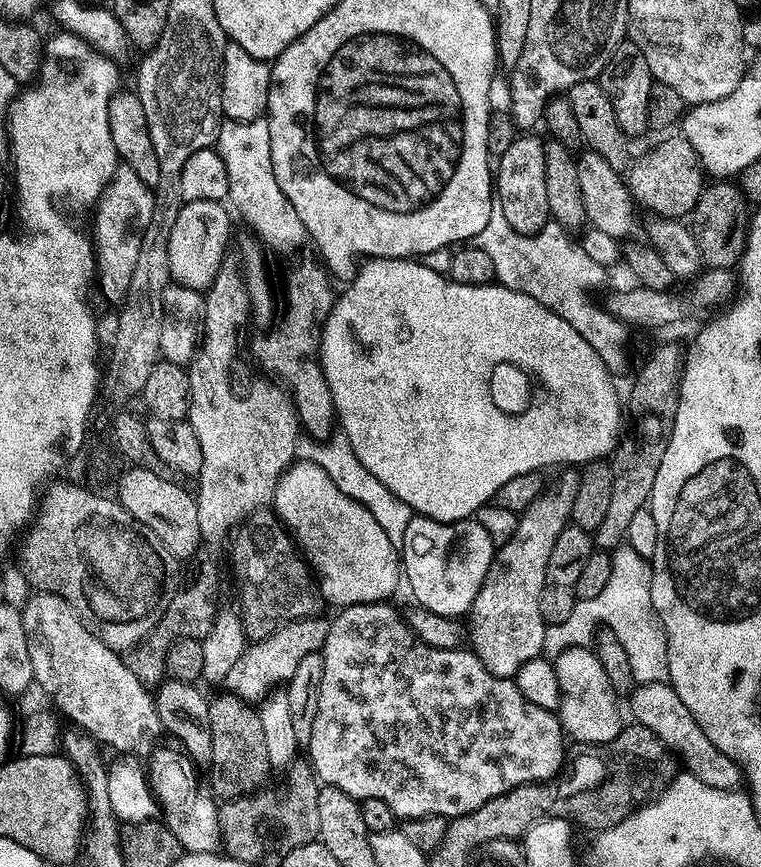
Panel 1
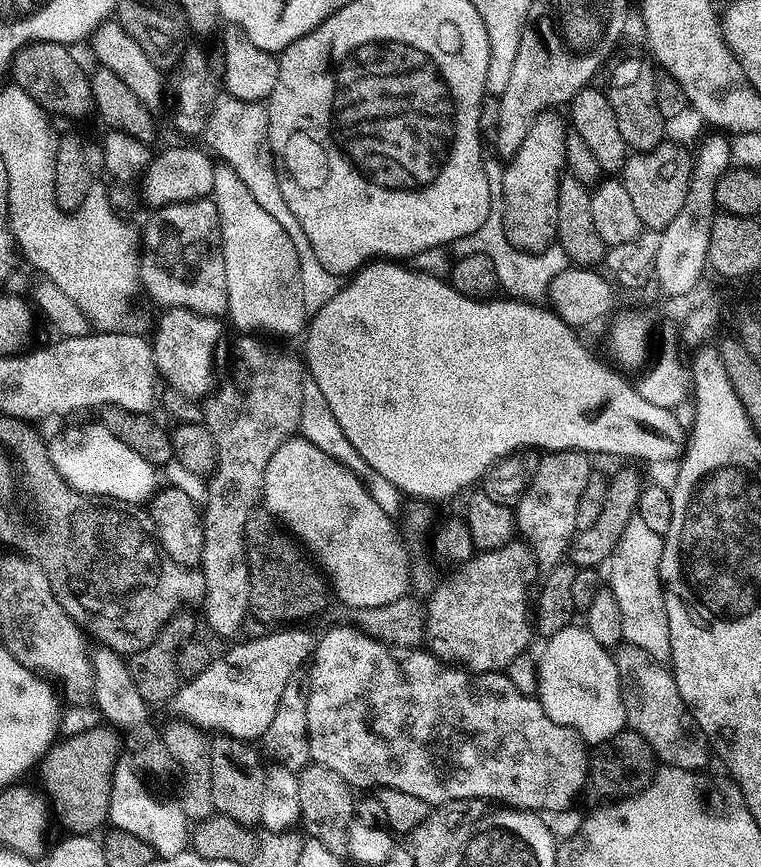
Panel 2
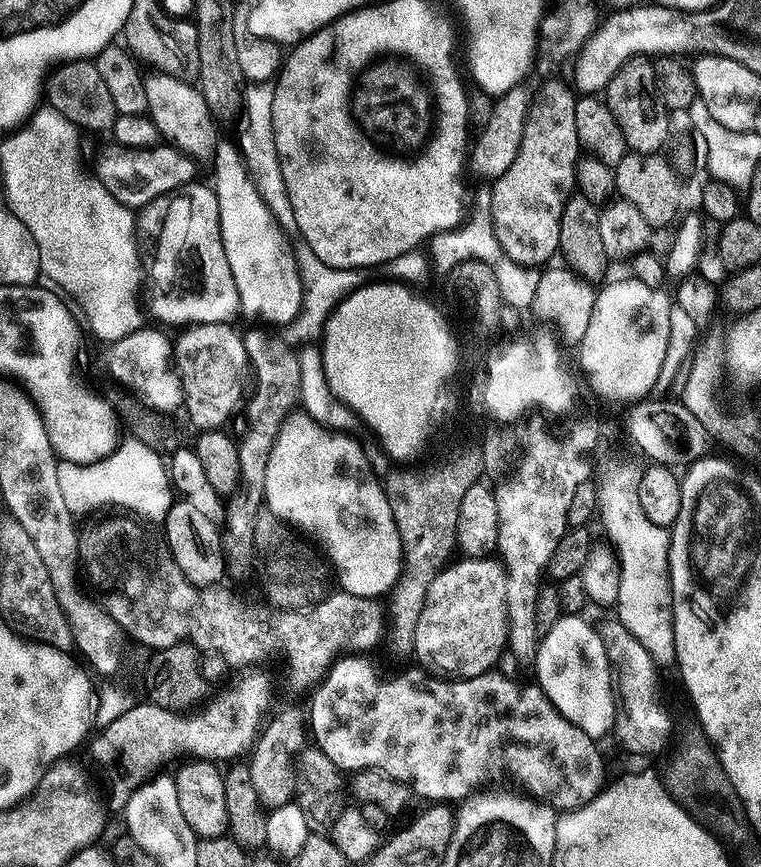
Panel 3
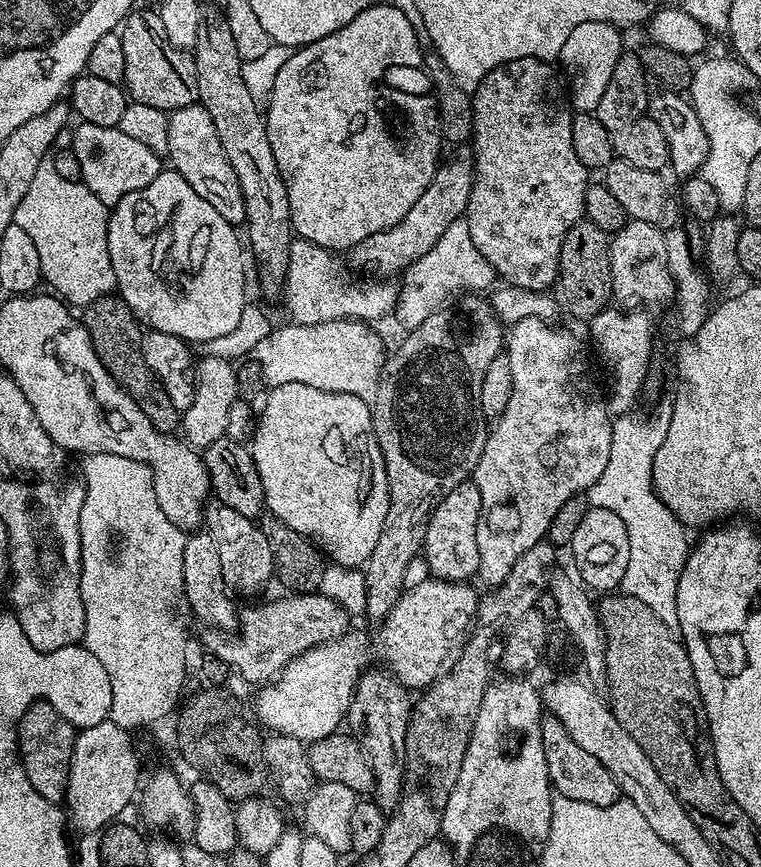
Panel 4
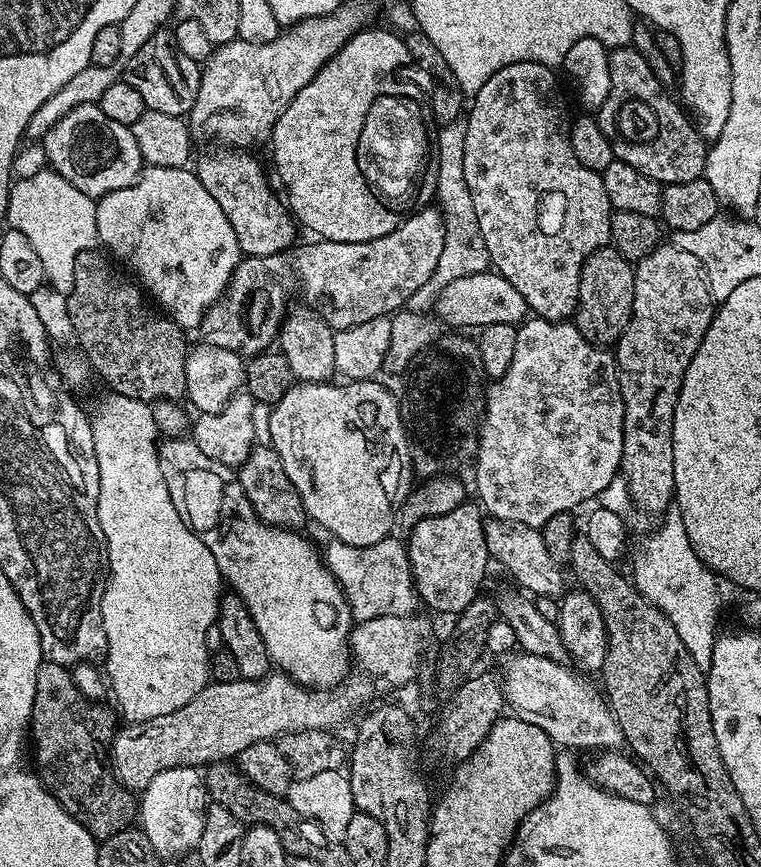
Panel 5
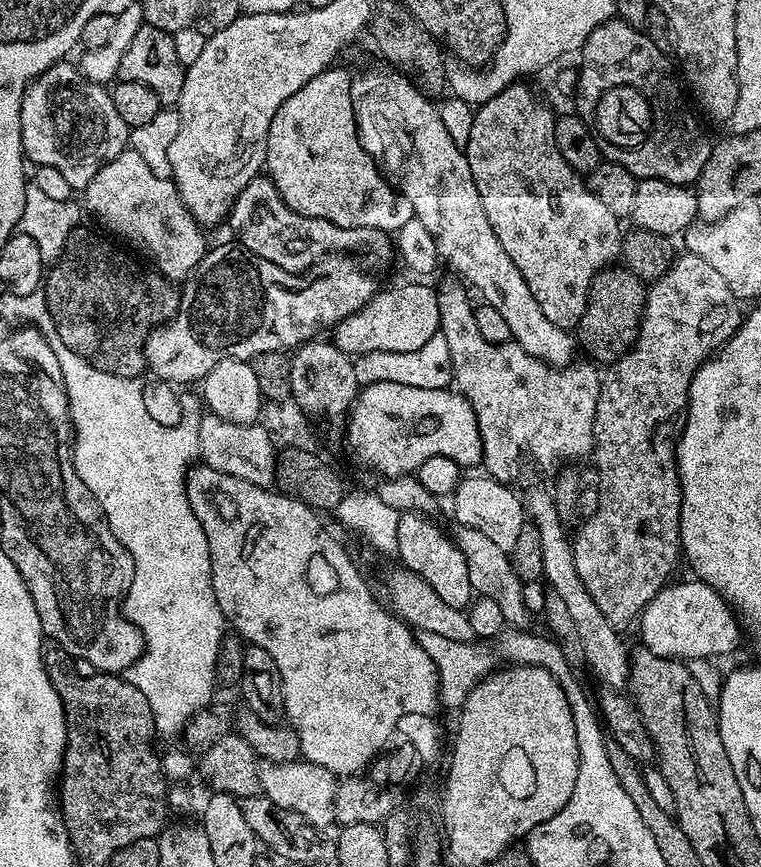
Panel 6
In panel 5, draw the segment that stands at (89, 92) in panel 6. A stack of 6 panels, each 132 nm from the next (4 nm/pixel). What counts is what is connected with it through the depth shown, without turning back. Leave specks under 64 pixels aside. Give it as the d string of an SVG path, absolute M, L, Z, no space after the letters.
M99 103L74 106L70 114L58 118L42 138L44 156L53 172L62 174L66 182L78 186L82 194L99 198L114 190L130 186L145 167L138 142L134 142L131 127L113 122L102 114Z

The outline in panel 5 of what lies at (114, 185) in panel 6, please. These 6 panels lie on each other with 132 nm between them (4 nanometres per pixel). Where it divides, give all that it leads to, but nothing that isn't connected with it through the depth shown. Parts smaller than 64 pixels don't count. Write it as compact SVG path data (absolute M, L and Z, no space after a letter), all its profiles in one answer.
M188 166L145 167L130 186L99 197L96 200L96 238L101 245L105 244L109 248L107 251L125 269L132 268L128 270L141 289L178 327L185 330L199 329L203 325L208 309L228 291L232 276L242 259L238 238L234 238L234 226L230 226L230 218L222 214L222 206L214 202L210 190L202 186L195 171Z

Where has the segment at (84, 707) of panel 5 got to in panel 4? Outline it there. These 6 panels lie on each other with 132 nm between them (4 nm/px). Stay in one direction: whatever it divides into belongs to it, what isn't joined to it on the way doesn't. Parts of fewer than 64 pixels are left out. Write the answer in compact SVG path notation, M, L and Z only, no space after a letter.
M37 700L22 714L18 725L18 751L20 762L24 765L24 773L42 794L42 798L53 802L65 795L68 783L68 763L72 757L72 744L76 741L77 729L64 720L44 700Z

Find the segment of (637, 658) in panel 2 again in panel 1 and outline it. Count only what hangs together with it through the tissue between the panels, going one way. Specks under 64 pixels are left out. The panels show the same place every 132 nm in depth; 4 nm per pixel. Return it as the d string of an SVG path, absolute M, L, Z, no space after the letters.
M665 682L639 685L633 691L630 703L632 703L632 712L636 715L633 716L635 723L650 730L671 752L675 752L682 761L683 767L685 764L688 767L685 769L691 776L698 778L698 782L706 782L706 786L714 786L714 790L726 790L727 792L741 787L740 767L730 758L726 758L726 754L722 754L722 750L718 750L718 746L714 746L714 742L706 738L706 734L702 734L702 726L694 722L694 714L686 710L682 698L678 698L671 684Z

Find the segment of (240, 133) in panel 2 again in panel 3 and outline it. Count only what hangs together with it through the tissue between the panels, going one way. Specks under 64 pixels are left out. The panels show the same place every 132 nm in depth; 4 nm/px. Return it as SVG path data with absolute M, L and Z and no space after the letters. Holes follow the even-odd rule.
M257 80L249 83L244 88L244 107L242 114L248 118L248 125L244 128L244 136L249 140L246 149L246 163L248 173L252 176L253 183L257 186L257 192L263 198L270 214L278 222L278 226L289 238L299 237L298 222L294 222L294 210L290 206L290 194L286 194L286 182L282 182L282 166L276 153L276 147L272 141L274 126L272 125L272 111L274 102L275 83L272 80ZM297 239L292 244L292 250L296 256L297 270L300 271L303 292L300 312L292 321L283 325L282 337L291 346L311 345L321 337L329 314L340 305L341 300L355 288L361 287L361 273L355 268L326 266L326 262L322 262L322 258L318 258L318 254L314 254L314 250L310 250L308 243L302 239Z

